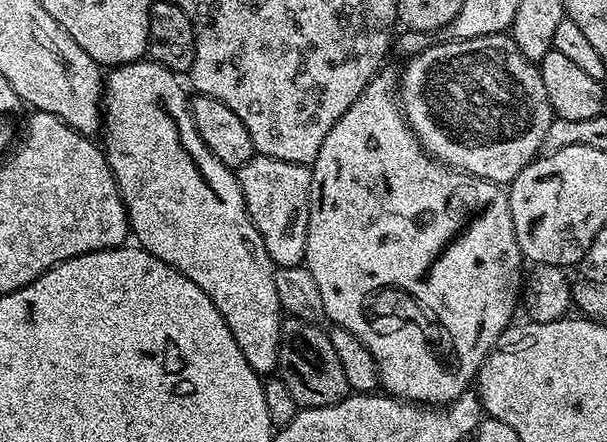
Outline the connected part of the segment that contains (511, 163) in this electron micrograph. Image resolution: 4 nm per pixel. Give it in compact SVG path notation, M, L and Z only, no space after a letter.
M492 33L462 41L437 41L426 50L408 58L404 65L405 70L402 68L399 73L399 104L405 114L405 122L413 128L413 134L417 136L426 153L430 157L437 158L442 165L447 165L450 169L458 169L461 173L473 173L476 177L494 181L497 185L505 187L516 179L519 171L523 171L523 167L530 165L534 157L542 152L545 136L555 119L553 108L547 99L547 87L543 87L540 68L525 58L523 51L519 51L512 36L505 33Z

